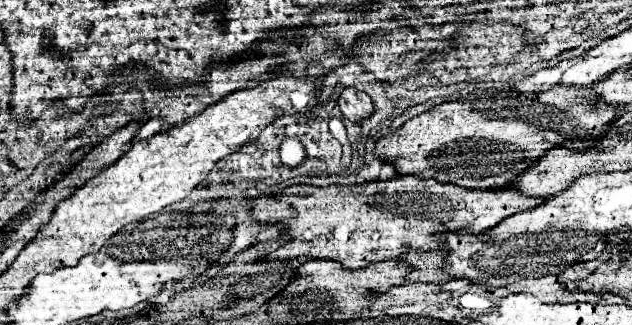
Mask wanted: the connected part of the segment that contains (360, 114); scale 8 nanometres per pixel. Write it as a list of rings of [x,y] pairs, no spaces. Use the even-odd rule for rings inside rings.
[[[346,87],[342,91],[340,99],[338,99],[338,109],[342,111],[342,115],[346,119],[362,121],[372,113],[374,105],[372,105],[372,99],[366,93],[362,93],[362,91],[354,89],[354,87]]]

